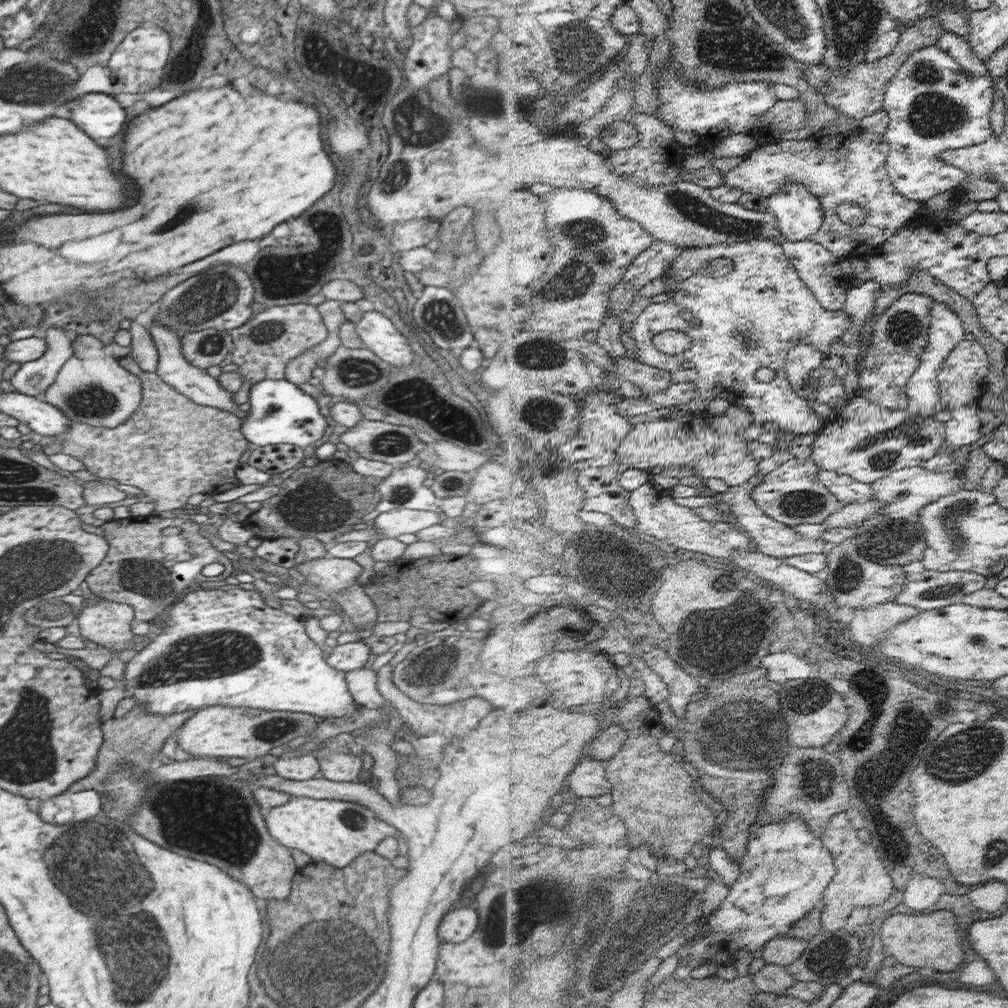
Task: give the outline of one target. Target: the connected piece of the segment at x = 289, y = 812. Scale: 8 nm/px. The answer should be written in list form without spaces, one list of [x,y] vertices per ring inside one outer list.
[[[292,797],[288,804],[272,808],[264,817],[269,833],[281,845],[302,850],[313,862],[325,862],[336,868],[348,866],[364,852],[374,851],[384,838],[399,833],[394,825],[378,818],[371,808],[343,800]]]

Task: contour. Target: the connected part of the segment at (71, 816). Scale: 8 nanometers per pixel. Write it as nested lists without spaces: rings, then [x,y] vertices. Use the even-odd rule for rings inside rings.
[[[95,790],[65,792],[50,797],[41,799],[40,819],[54,825],[85,822],[92,816],[99,815],[104,804],[104,797]]]

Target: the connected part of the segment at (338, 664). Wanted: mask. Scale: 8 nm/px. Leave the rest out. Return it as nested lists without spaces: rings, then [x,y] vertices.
[[[361,641],[350,642],[330,649],[330,656],[326,662],[336,670],[350,672],[364,668],[371,653],[371,648]]]

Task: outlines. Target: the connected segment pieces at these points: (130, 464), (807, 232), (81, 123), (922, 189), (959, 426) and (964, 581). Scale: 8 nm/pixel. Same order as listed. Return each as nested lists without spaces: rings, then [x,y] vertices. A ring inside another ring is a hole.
[[[128,354],[125,357],[118,358],[119,363],[128,369],[131,373],[135,373],[141,380],[141,403],[137,406],[137,409],[122,423],[114,428],[104,428],[103,426],[90,426],[84,423],[74,423],[68,425],[68,428],[58,437],[62,440],[62,453],[75,456],[80,459],[85,466],[86,470],[89,470],[94,476],[98,476],[99,479],[110,478],[110,480],[117,480],[120,484],[126,484],[127,486],[137,486],[142,490],[142,494],[146,495],[149,501],[152,502],[155,512],[164,512],[164,510],[176,510],[176,508],[185,508],[188,502],[188,498],[192,494],[198,494],[199,492],[208,492],[210,490],[230,490],[230,488],[236,488],[240,484],[236,484],[236,469],[242,466],[240,464],[240,456],[244,454],[245,450],[248,450],[249,441],[244,438],[242,432],[240,432],[241,418],[234,415],[230,411],[225,411],[216,407],[202,406],[192,402],[189,398],[186,398],[183,394],[180,394],[173,386],[166,384],[163,378],[156,372],[148,373],[144,372],[137,364],[133,357]]]
[[[788,183],[772,196],[770,210],[780,219],[785,239],[810,243],[827,220],[827,212],[816,194],[805,184]]]
[[[88,93],[76,100],[69,119],[90,138],[112,138],[128,122],[126,109],[104,93]]]
[[[939,44],[923,48],[901,66],[897,77],[889,84],[886,93],[885,109],[890,113],[891,121],[888,128],[887,140],[891,145],[888,158],[889,176],[899,191],[912,201],[928,202],[930,198],[938,196],[948,190],[955,190],[956,197],[952,205],[963,202],[959,194],[960,185],[968,181],[966,172],[952,168],[944,159],[942,153],[950,149],[976,147],[988,141],[995,134],[990,126],[990,110],[992,110],[992,97],[994,85],[988,76],[978,76],[964,70],[958,61],[946,52]]]
[[[974,400],[966,408],[956,408],[952,418],[944,423],[946,441],[954,446],[970,445],[981,438],[981,423],[978,411],[982,410],[981,401]]]
[[[926,568],[922,573],[909,573],[906,590],[897,598],[897,601],[900,604],[920,608],[924,612],[934,611],[960,603],[968,594],[982,590],[987,579],[981,574],[964,570],[944,572],[943,570],[928,570]]]

